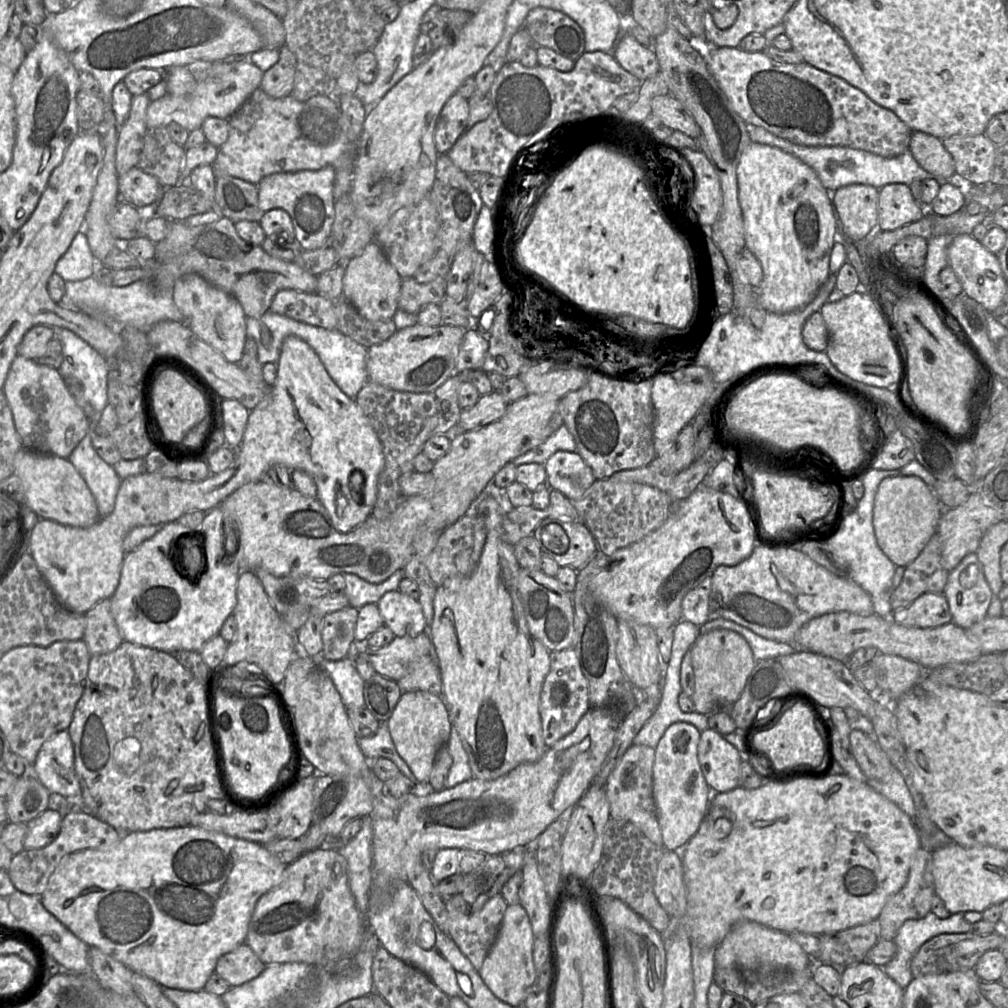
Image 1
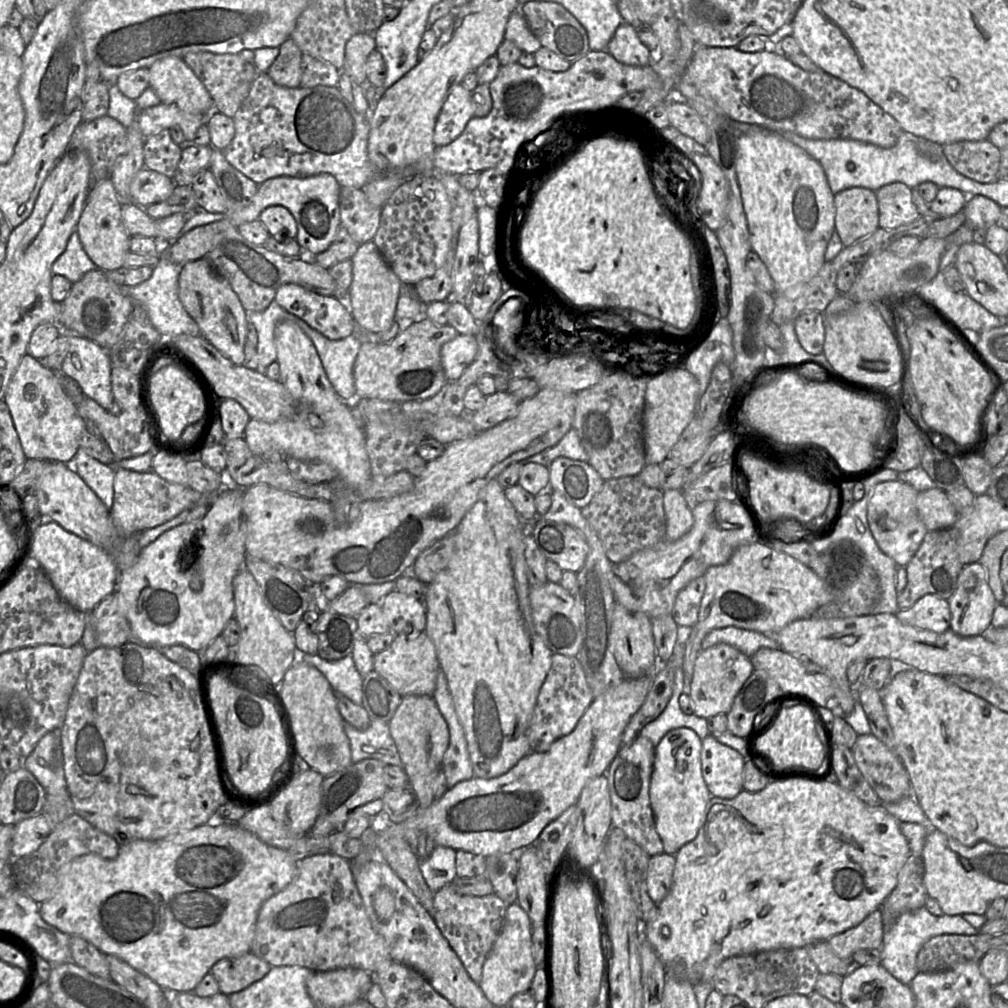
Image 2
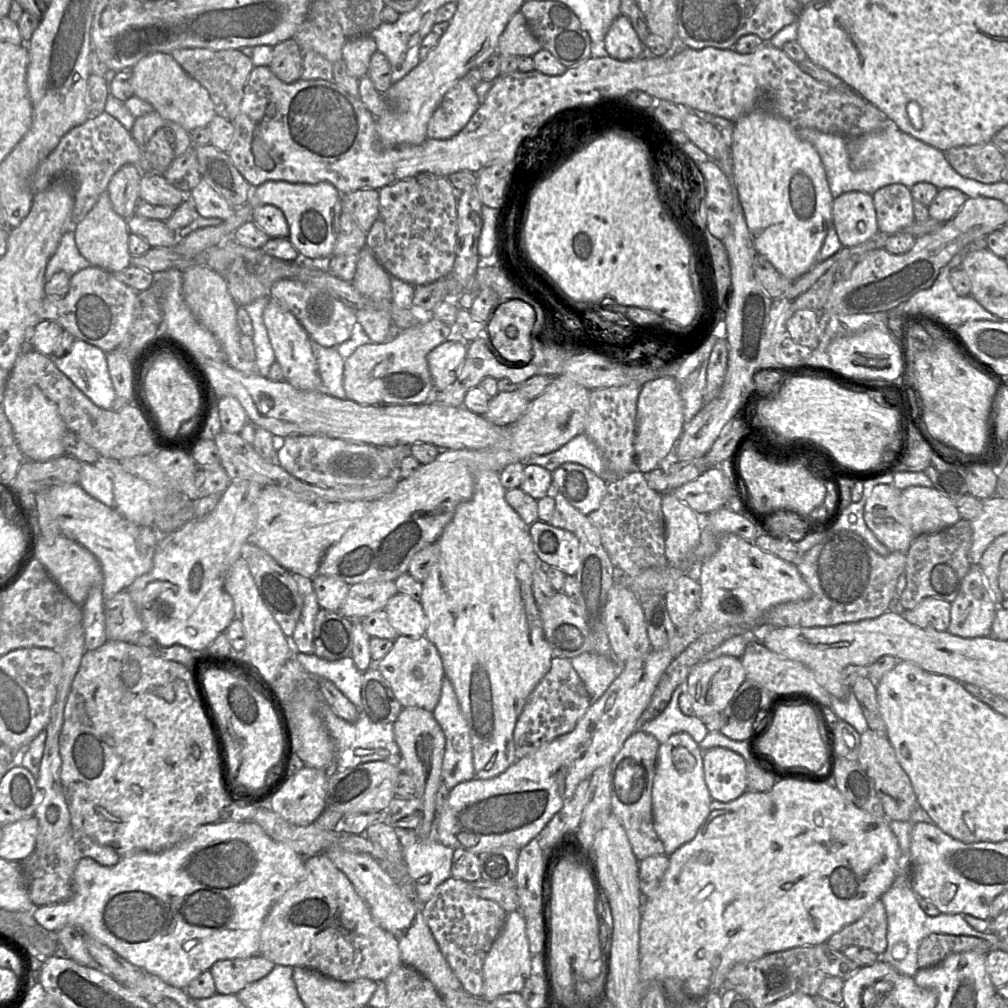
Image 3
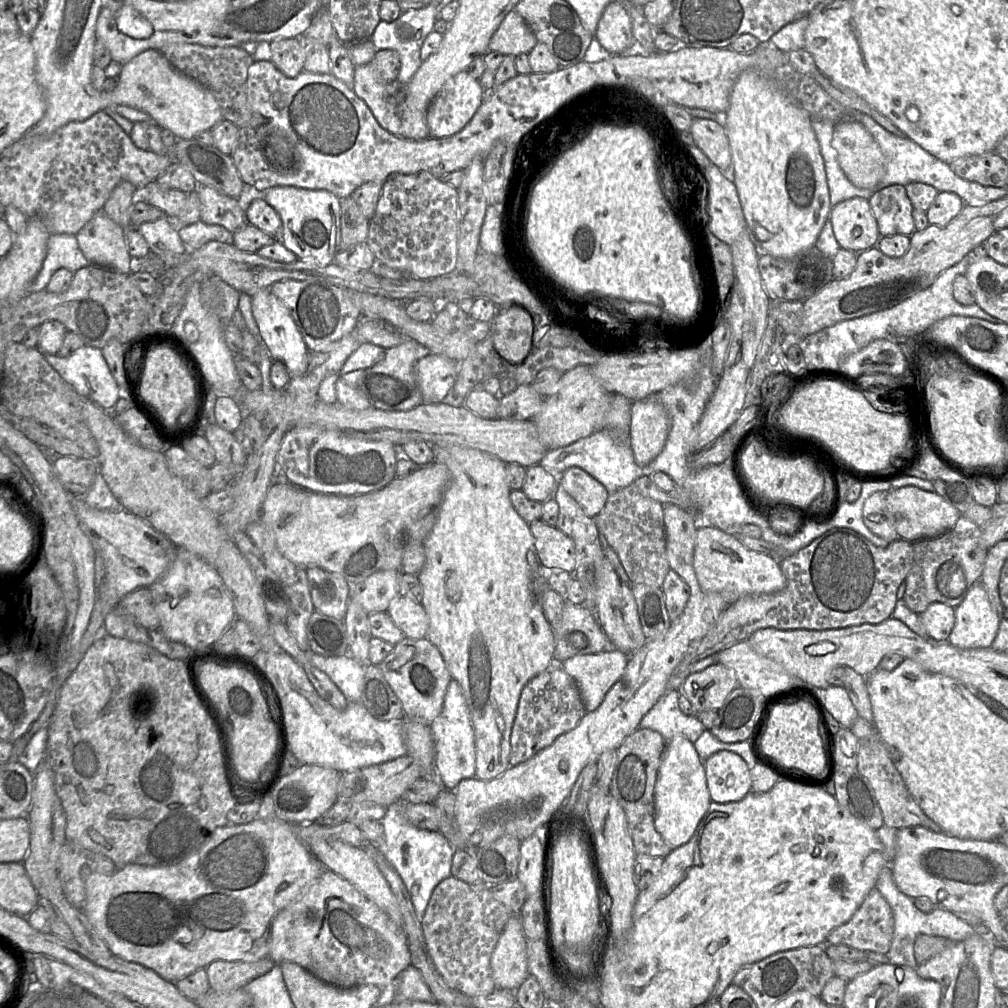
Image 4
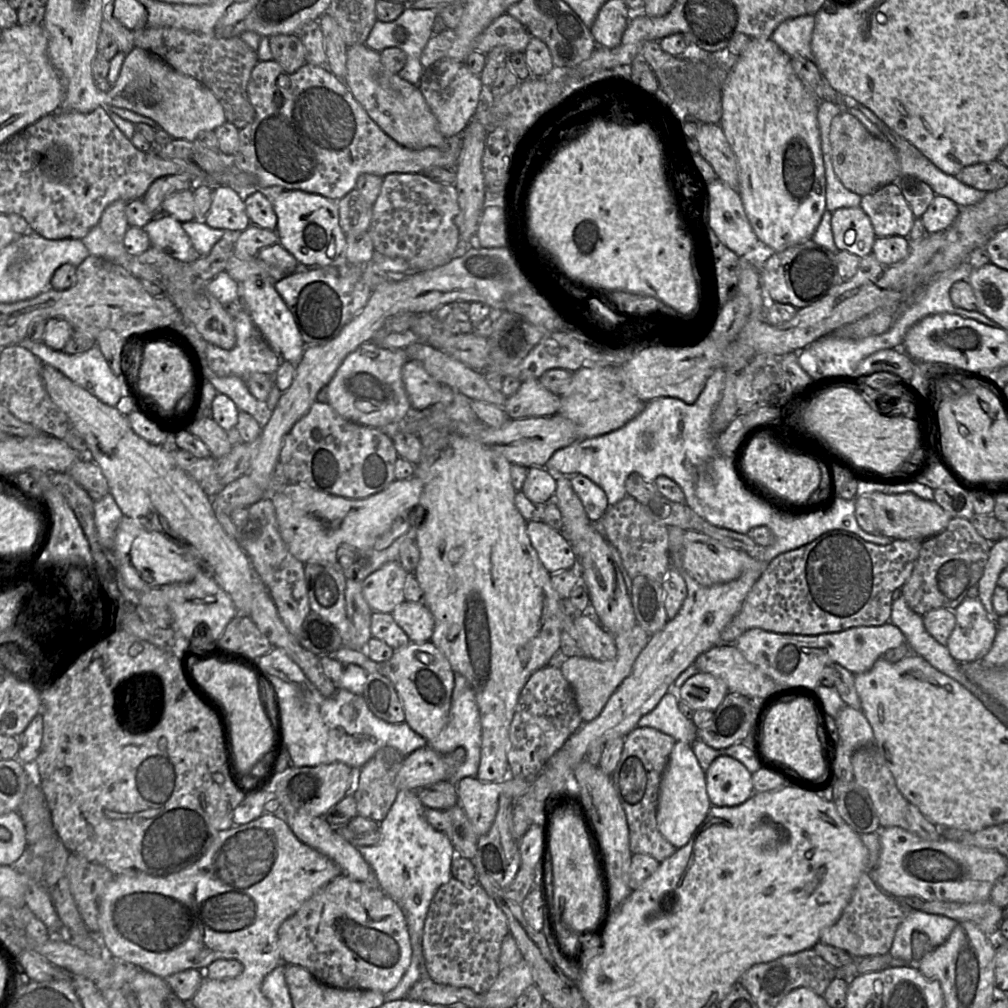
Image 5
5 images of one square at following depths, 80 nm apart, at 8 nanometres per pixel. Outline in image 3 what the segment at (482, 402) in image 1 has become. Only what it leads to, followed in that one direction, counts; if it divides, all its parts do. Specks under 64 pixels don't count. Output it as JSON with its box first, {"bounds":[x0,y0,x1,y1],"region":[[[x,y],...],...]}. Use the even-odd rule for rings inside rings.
{"bounds":[482,389,530,426],"region":[[[518,389],[498,392],[491,398],[488,409],[482,416],[493,424],[507,426],[516,422],[524,414],[530,401]]]}

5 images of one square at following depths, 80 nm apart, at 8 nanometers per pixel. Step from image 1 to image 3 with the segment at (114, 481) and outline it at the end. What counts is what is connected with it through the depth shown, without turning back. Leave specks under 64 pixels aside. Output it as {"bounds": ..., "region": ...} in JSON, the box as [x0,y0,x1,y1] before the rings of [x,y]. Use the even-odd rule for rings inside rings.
{"bounds":[78,463,115,507],"region":[[[82,463],[78,485],[107,507],[115,507],[112,479],[102,468],[102,466]]]}

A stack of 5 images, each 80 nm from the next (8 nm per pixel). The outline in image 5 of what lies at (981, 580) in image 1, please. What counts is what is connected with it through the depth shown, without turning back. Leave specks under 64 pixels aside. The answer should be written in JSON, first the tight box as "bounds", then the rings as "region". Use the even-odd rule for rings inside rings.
{"bounds":[947,598,998,663],"region":[[[966,598],[953,610],[956,617],[956,625],[949,637],[947,649],[950,655],[958,663],[981,661],[990,651],[995,640],[998,627],[993,622],[981,601],[977,598]]]}

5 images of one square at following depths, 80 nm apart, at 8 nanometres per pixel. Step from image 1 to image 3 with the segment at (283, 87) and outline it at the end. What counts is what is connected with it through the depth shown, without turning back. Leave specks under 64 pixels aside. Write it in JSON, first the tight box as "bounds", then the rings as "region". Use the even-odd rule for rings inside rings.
{"bounds":[269,38,301,83],"region":[[[293,38],[273,46],[273,57],[269,68],[285,83],[293,83],[301,79],[301,47]]]}

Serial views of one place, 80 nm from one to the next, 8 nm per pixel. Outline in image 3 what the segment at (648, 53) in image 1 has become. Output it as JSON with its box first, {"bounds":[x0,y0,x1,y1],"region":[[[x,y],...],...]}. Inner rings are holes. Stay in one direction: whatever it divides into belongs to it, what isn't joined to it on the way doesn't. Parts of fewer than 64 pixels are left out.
{"bounds":[604,14,645,60],"region":[[[620,14],[609,27],[604,43],[608,55],[618,60],[638,59],[645,53],[644,44],[630,20],[623,14]]]}

